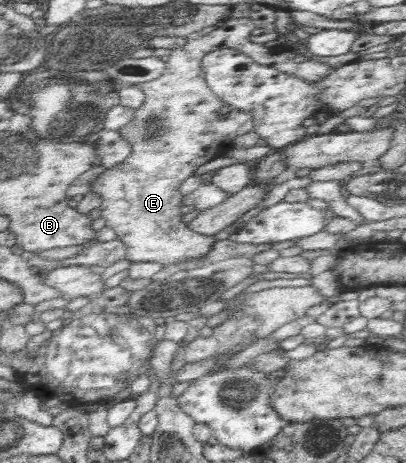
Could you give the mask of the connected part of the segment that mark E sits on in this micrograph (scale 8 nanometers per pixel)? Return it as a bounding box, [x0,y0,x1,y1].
[87,17,331,266]

